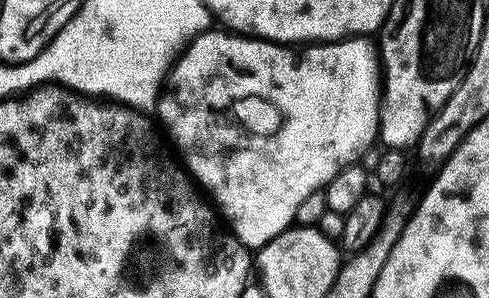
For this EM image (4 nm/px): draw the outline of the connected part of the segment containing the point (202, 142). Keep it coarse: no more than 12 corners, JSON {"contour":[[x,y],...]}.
{"contour":[[206,30],[156,115],[260,250],[378,139],[365,38]]}

